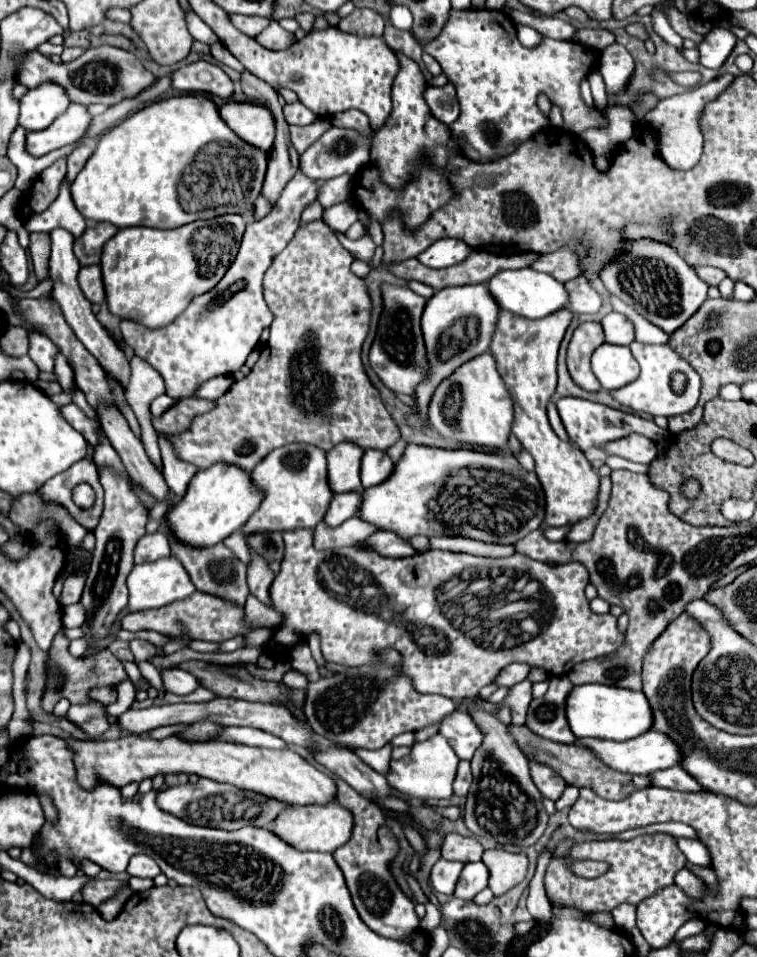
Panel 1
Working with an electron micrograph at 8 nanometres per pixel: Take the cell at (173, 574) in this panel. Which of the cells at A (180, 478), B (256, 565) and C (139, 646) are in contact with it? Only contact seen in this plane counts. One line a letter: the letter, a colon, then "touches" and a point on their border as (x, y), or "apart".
A: apart
B: apart
C: apart

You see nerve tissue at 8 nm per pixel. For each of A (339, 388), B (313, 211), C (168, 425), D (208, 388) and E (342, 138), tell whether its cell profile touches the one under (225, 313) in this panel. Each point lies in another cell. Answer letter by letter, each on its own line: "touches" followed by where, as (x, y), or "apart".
A: touches (263, 278)
B: touches (305, 209)
C: touches (186, 398)
D: touches (211, 379)
E: touches (306, 174)

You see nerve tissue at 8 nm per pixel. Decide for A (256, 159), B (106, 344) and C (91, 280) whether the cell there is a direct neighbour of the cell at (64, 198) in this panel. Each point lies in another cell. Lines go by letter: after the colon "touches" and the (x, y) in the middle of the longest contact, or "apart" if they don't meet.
A: touches (74, 203)
B: touches (63, 229)
C: apart

